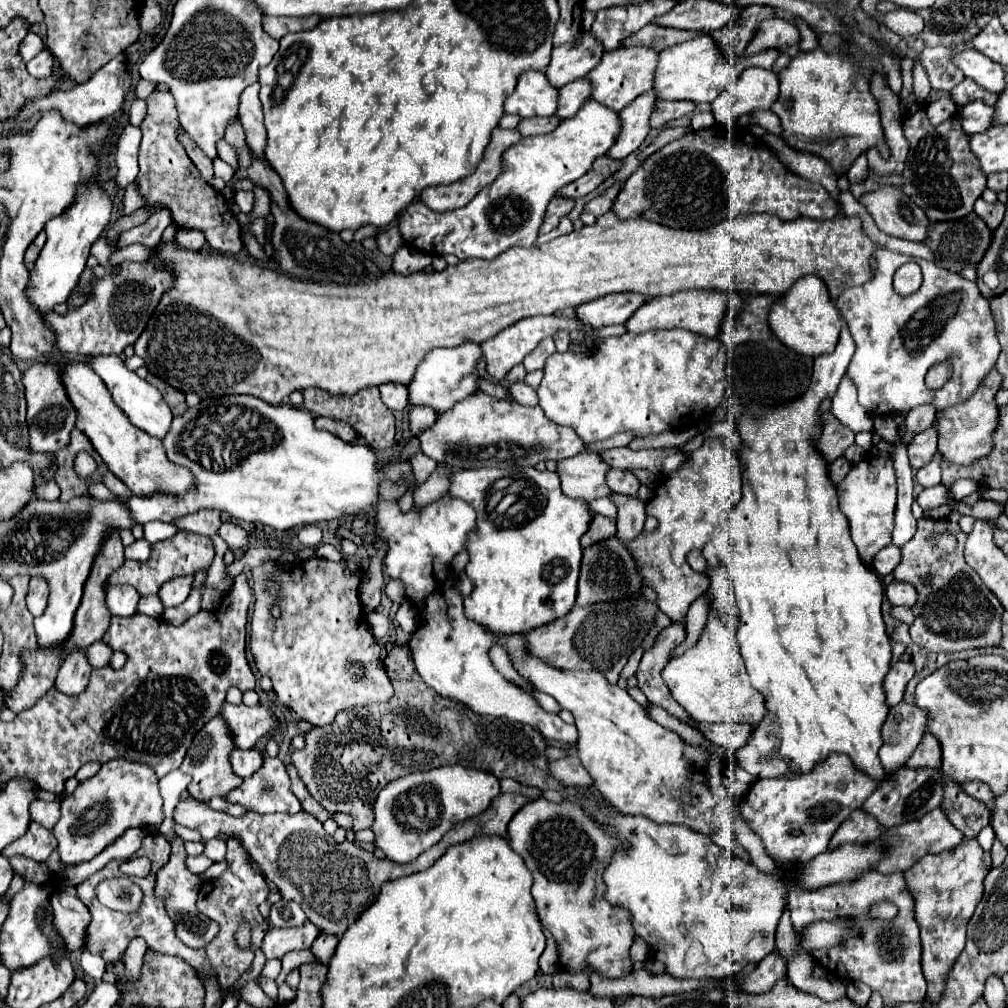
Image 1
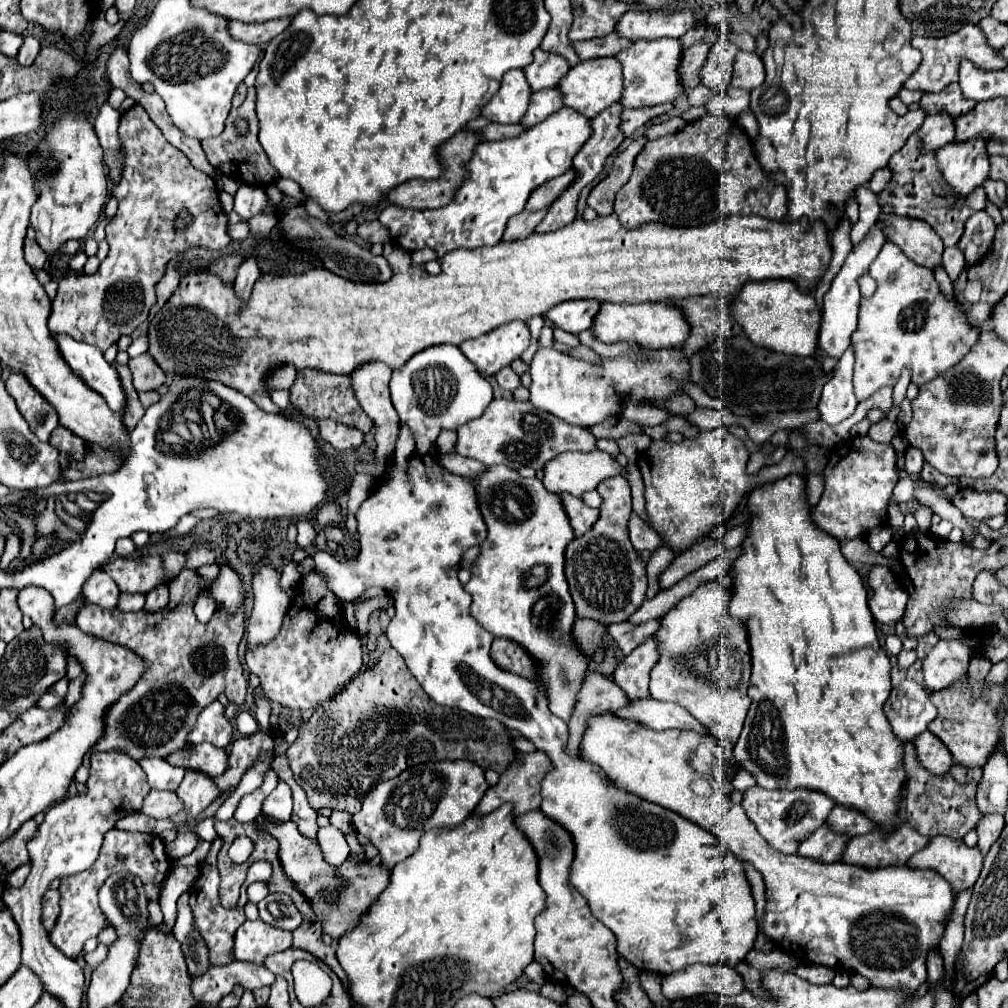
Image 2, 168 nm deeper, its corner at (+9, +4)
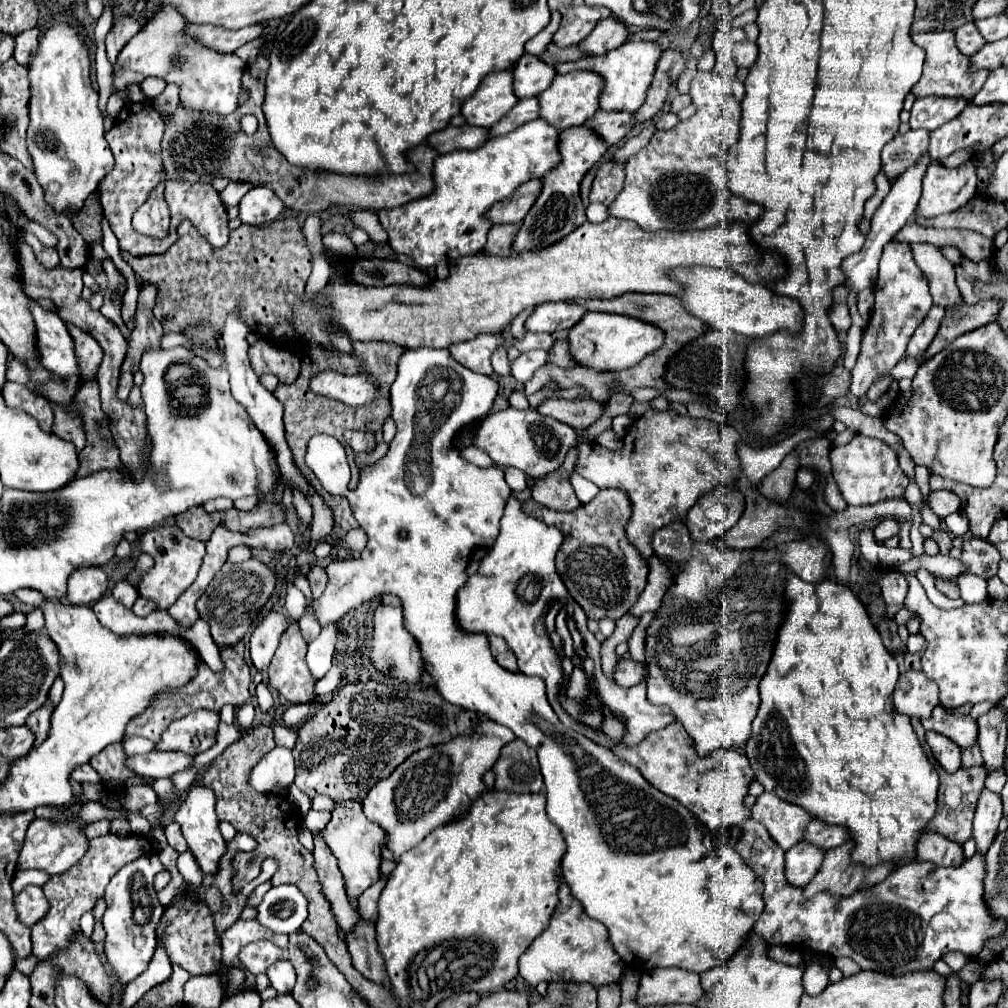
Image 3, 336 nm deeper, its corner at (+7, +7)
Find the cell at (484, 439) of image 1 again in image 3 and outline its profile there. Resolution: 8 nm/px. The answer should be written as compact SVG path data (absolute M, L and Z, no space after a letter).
M505 408L499 412L489 414L483 424L479 424L477 432L473 434L473 446L485 450L493 462L499 468L515 466L515 468L535 468L533 472L525 472L527 476L541 478L557 468L561 468L561 462L565 460L565 454L577 446L579 434L571 426L543 416L537 410L517 410L517 408Z

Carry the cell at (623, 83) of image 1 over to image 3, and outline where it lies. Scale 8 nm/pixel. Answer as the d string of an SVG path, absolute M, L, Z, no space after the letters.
M573 70L567 74L557 74L557 78L553 80L553 84L541 92L539 104L541 104L541 118L545 118L549 124L565 130L569 126L577 126L587 122L597 110L597 98L601 96L603 84L601 84L601 74L593 74L589 70Z

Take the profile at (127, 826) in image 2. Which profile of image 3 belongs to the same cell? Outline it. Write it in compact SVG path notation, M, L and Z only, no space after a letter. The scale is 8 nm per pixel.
M100 820L95 823L91 823L85 829L85 835L89 839L108 834L110 831L110 821L109 820Z

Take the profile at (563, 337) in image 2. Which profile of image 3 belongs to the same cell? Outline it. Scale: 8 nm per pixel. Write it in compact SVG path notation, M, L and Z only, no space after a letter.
M567 340L556 341L553 348L549 350L549 364L554 364L561 368L572 368L578 365L569 353Z

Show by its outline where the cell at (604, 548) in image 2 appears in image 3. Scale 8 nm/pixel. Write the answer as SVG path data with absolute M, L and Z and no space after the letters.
M605 488L575 512L555 512L539 506L535 500L525 502L525 510L537 518L541 516L543 522L557 526L565 534L557 552L557 572L587 618L617 620L631 610L647 584L649 566L625 534L625 526L631 518L631 500L625 490Z

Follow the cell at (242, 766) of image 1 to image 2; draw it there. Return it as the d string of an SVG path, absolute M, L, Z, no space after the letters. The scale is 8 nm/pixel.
M197 743L197 745L189 745L187 749L177 749L169 753L165 761L185 771L191 769L205 773L207 777L217 777L219 773L223 773L223 769L227 769L227 753L207 743Z

